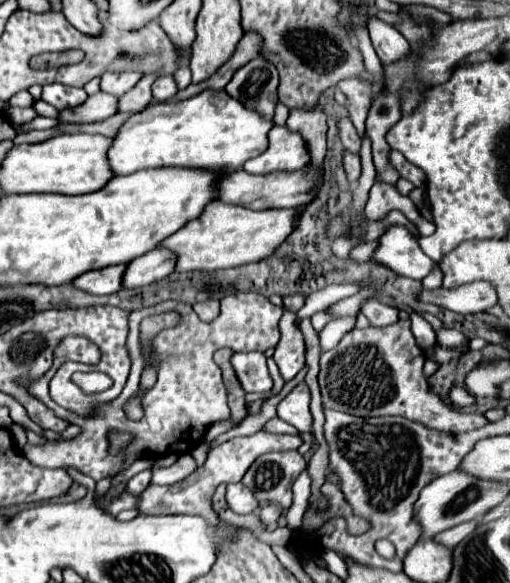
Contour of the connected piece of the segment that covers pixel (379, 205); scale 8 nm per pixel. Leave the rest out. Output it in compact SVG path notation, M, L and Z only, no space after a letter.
M376 179L372 189L370 189L370 197L368 197L368 203L364 207L364 213L370 215L370 219L382 219L390 210L401 211L414 227L418 227L420 237L432 235L436 231L434 223L426 221L420 215L420 211L416 209L416 205L410 203L410 199L404 197L396 189L396 185L390 185L390 183L384 183L384 181Z

